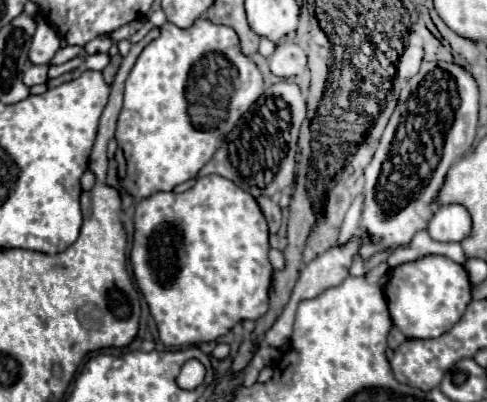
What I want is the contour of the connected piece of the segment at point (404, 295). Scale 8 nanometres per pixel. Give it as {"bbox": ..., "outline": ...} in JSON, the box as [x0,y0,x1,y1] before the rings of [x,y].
{"bbox":[385,254,471,338],"outline":[[[427,254],[391,270],[389,284],[385,286],[385,300],[393,324],[397,324],[407,338],[437,338],[457,324],[471,302],[469,274],[447,256]]]}

